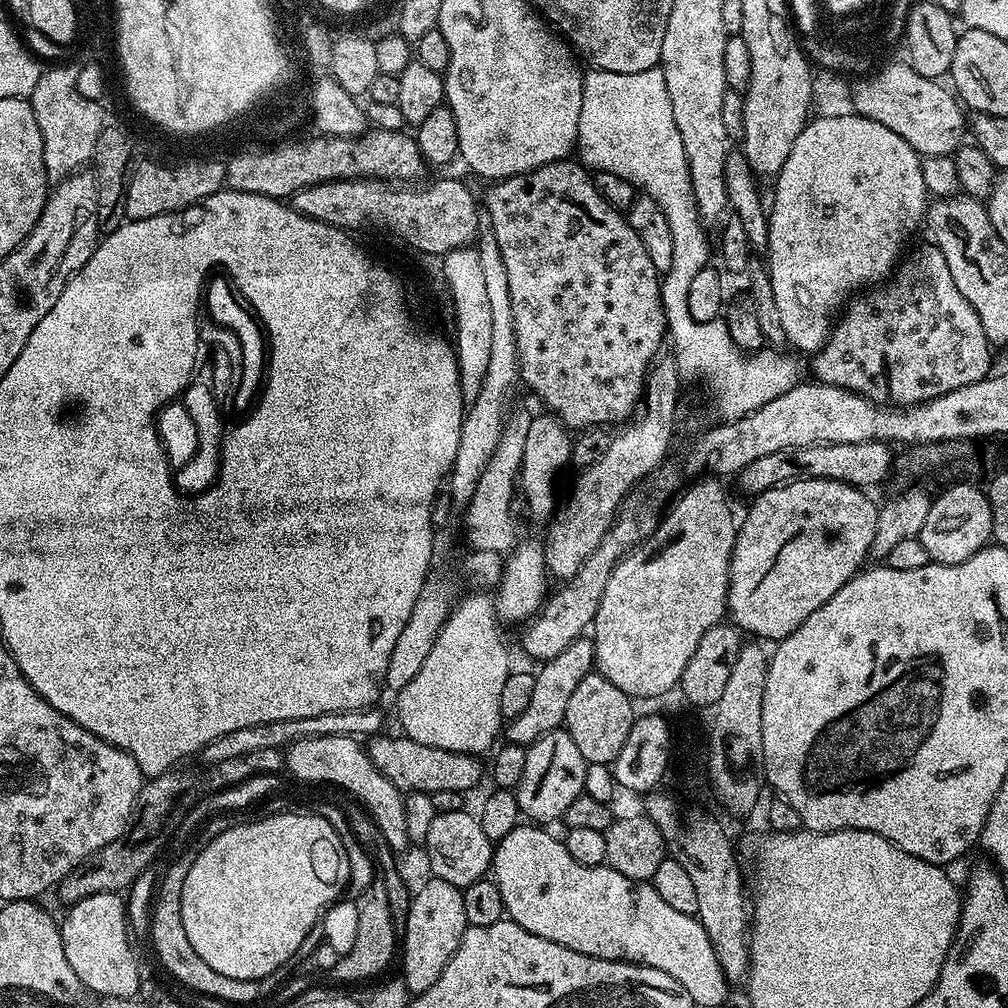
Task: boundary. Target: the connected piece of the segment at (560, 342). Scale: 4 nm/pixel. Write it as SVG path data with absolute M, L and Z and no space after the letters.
M575 159L538 166L538 170L495 181L489 188L492 188L488 192L488 216L492 219L490 230L497 238L502 262L506 265L506 286L509 290L510 310L514 316L514 342L523 387L528 387L548 407L545 409L569 430L587 430L597 426L609 426L608 424L619 425L627 421L641 403L648 369L651 368L653 360L661 355L660 343L663 340L665 343L666 340L664 308L660 304L661 277L654 270L654 262L650 262L650 254L646 254L646 246L638 242L638 234L634 234L622 213L611 208L606 198L598 194L598 190L592 185L589 169Z

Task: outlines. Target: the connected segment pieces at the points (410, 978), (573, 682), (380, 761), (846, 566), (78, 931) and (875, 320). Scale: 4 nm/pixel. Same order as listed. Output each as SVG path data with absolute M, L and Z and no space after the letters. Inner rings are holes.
M428 878L420 889L415 889L410 902L410 918L406 918L406 934L402 938L402 956L404 952L402 979L408 987L409 993L425 992L430 990L430 986L434 986L434 982L438 982L438 974L442 974L446 962L450 962L450 958L458 950L458 946L462 942L462 934L468 927L466 910L462 907L461 889L454 887L450 882L435 878Z
M581 638L570 642L562 654L543 661L539 665L540 672L535 673L534 694L530 694L530 706L518 714L507 725L506 740L509 744L533 744L538 738L553 732L555 728L563 725L566 718L566 706L570 702L570 694L578 687L578 682L586 678L594 668L596 662L596 645L591 639ZM508 732L508 736L507 736Z
M377 734L367 741L366 751L368 756L374 762L374 766L378 766L378 770L386 778L390 778L390 782L400 789L401 793L409 792L426 792L433 793L438 790L454 790L461 794L468 794L468 791L479 782L485 779L486 768L480 765L482 762L480 756L471 756L465 752L451 752L450 750L438 750L438 746L422 746L422 742L414 742L409 736L397 734L396 737L384 736L385 734Z
M792 480L788 484L781 484L779 488L767 488L765 492L759 493L753 499L756 501L749 506L744 521L742 519L739 521L736 541L732 547L726 609L731 623L735 624L741 633L749 632L752 635L749 637L759 638L761 641L779 642L785 640L794 630L798 630L798 626L802 626L802 622L806 622L806 618L810 618L810 614L814 614L814 610L818 610L830 598L834 598L834 594L838 594L838 590L842 590L844 583L865 567L864 559L869 559L872 551L872 543L876 537L878 504L875 504L868 496L871 495L867 491L855 488L852 484L844 484L841 480Z
M107 892L106 894L90 894L90 898L82 898L82 902L71 905L68 912L59 921L62 950L66 950L66 962L70 962L72 975L76 976L85 989L96 992L97 997L113 996L114 998L130 998L137 995L140 988L140 968L136 965L136 956L132 953L132 944L128 941L128 920L124 917L123 895Z
M925 242L910 252L897 263L887 282L857 295L847 305L848 313L833 323L826 343L811 357L812 372L816 375L813 377L819 383L856 392L881 406L911 406L924 404L950 390L970 386L986 379L993 371L993 345L989 344L982 330L982 322L978 322L974 306L970 306L970 302L962 298L962 290L954 286L942 250Z

